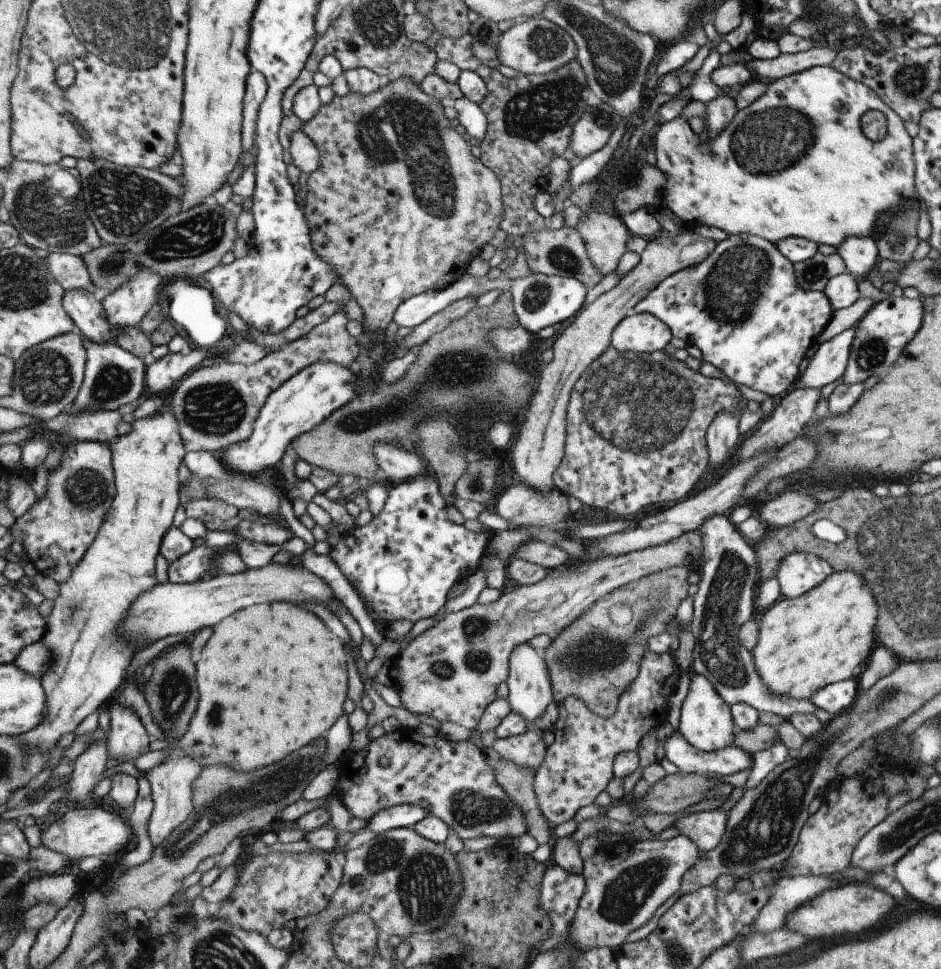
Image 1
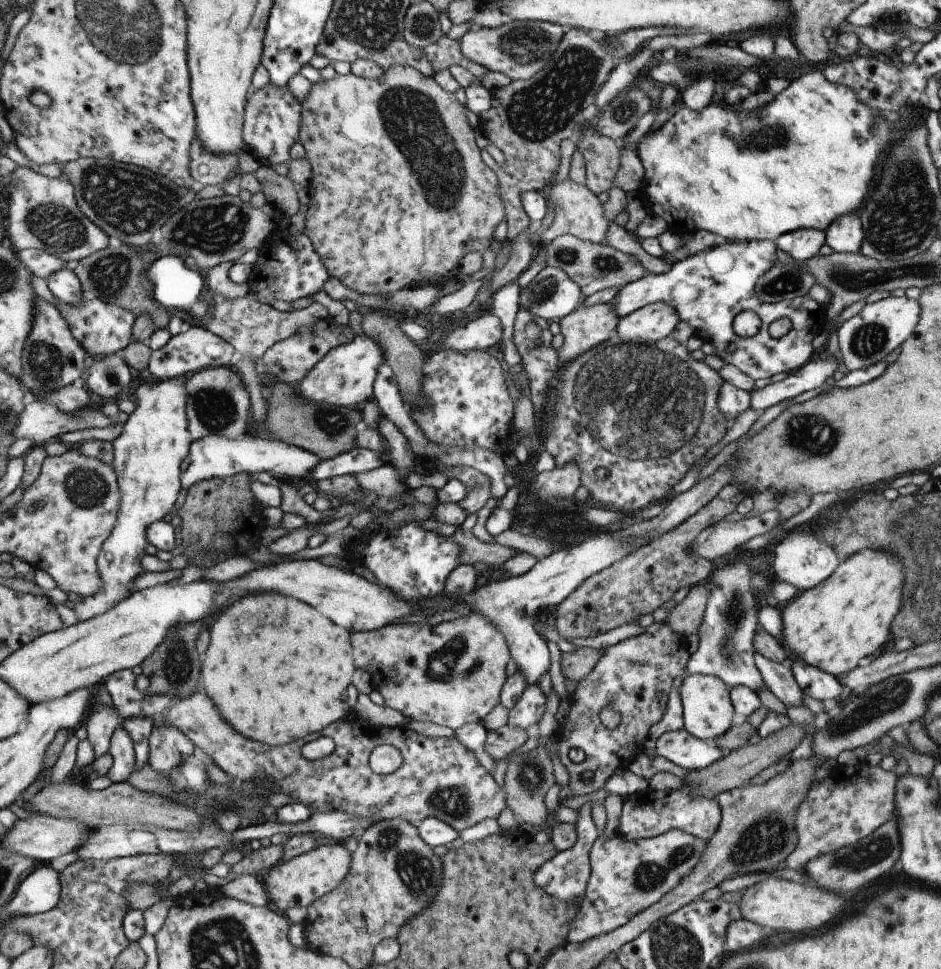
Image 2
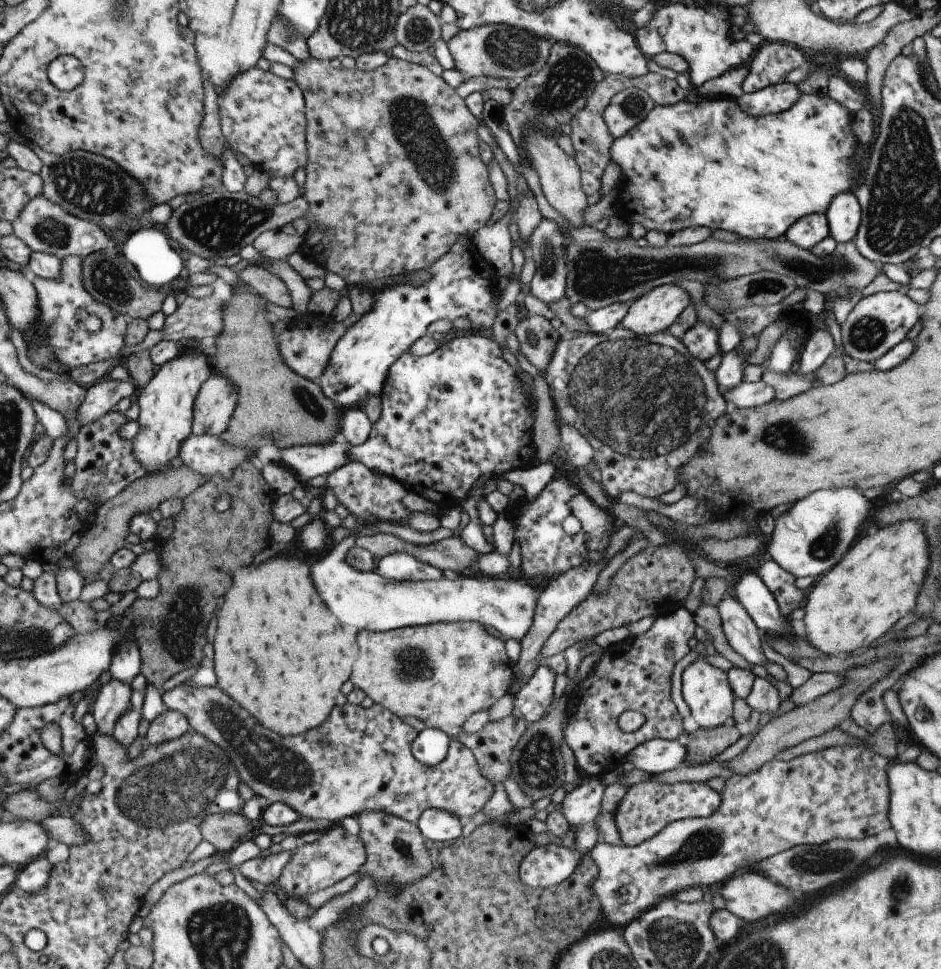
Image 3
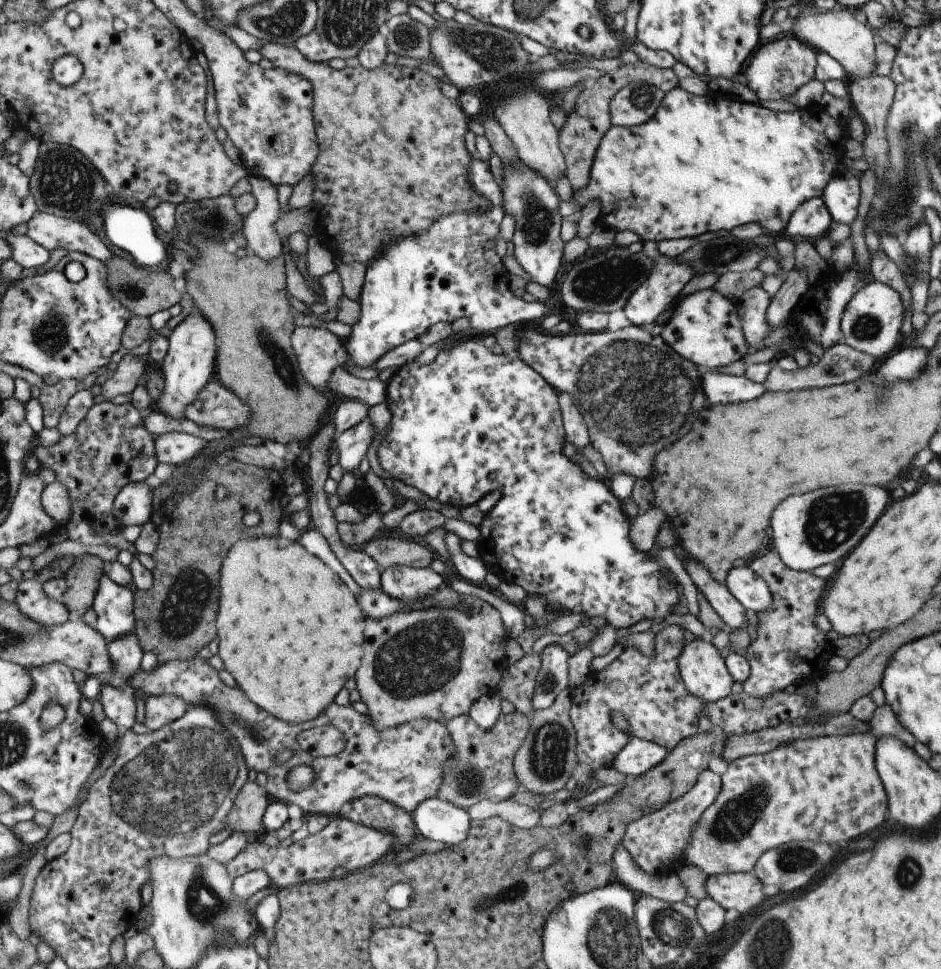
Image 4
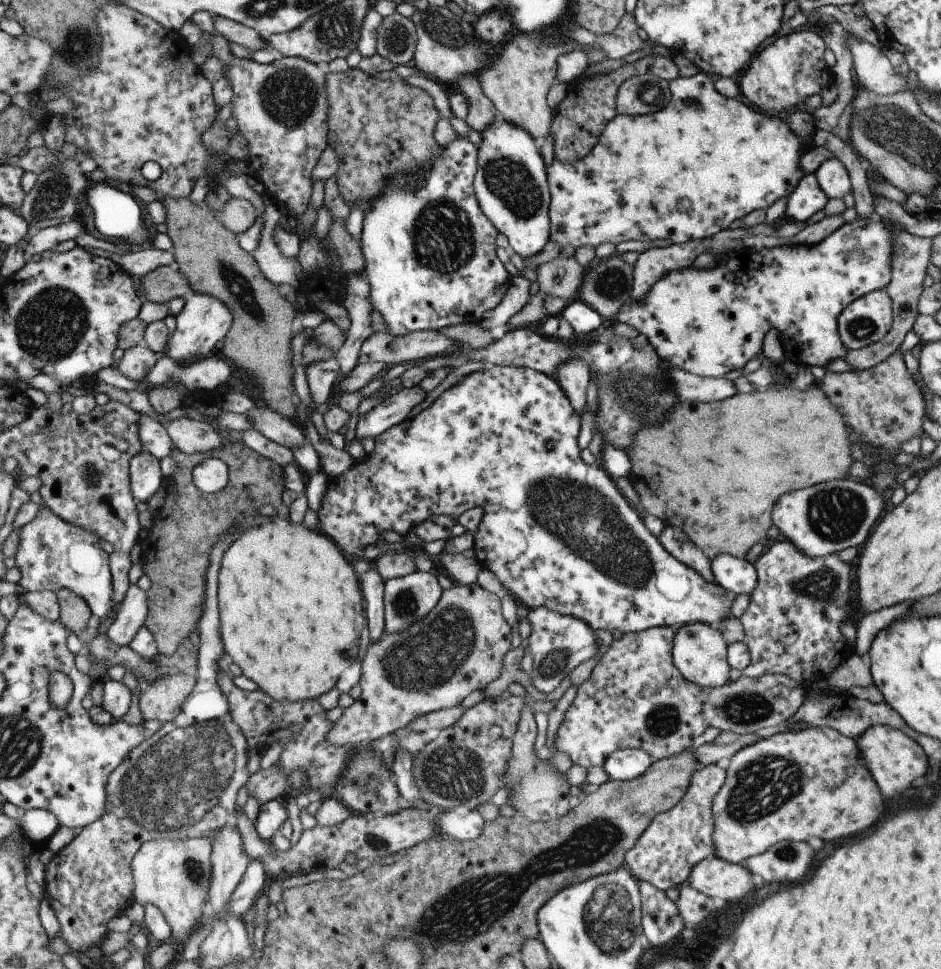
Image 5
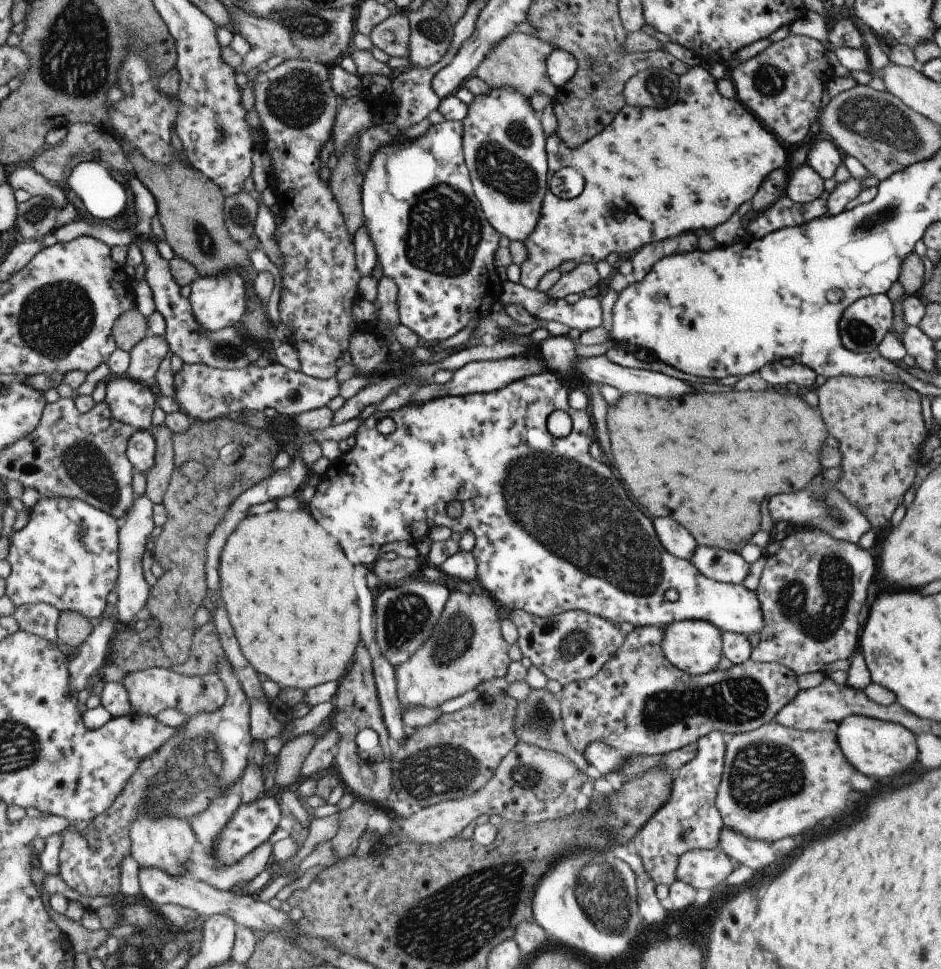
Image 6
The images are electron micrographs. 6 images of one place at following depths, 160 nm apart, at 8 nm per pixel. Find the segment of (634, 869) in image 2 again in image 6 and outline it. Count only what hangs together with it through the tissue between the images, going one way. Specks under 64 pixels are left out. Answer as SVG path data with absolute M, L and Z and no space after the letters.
M773 720L769 721L768 723L766 722L759 728L744 733L735 733L726 743L722 777L720 778L720 783L718 784L714 803L716 809L719 811L720 817L722 818L722 824L726 827L740 832L744 837L759 839L760 841L773 842L779 840L779 838L785 838L785 836L801 834L801 832L805 832L805 830L813 828L815 824L819 824L819 822L821 822L821 820L825 820L825 818L833 820L833 818L841 816L841 814L849 812L849 810L853 808L853 802L851 802L851 800L847 800L847 794L851 792L851 786L849 786L847 778L849 778L849 774L853 774L853 772L855 772L855 770L847 764L846 759L843 758L841 751L838 749L838 744L836 742L835 733L833 730L800 731L780 725Z

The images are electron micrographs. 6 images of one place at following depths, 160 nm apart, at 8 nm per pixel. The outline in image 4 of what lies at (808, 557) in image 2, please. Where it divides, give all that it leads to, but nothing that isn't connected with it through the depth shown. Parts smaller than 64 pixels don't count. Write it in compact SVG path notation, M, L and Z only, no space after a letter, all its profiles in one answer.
M841 484L833 488L819 488L801 496L789 496L771 512L768 521L771 526L771 547L787 568L797 572L809 572L827 563L839 563L873 527L881 512L885 510L887 500L889 496L883 488L863 484Z

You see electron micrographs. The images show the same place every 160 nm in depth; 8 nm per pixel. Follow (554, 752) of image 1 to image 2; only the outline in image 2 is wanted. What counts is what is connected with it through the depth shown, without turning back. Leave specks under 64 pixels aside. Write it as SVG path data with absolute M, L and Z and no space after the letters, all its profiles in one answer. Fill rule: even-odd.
M649 620L649 624L643 633L630 636L607 647L603 655L597 659L589 674L577 682L574 693L567 700L569 713L565 724L554 732L557 739L556 750L558 750L560 763L565 766L569 774L569 788L562 787L558 800L587 794L602 788L603 783L613 774L614 770L628 768L633 757L637 753L643 753L643 741L647 738L647 730L653 723L661 720L661 716L665 712L667 694L671 690L673 679L682 674L689 658L690 654L687 653L684 645L685 638L685 636L676 635L676 632L667 623L656 623ZM606 706L617 711L620 716L619 724L611 730L605 728L599 720L599 711ZM571 748L582 750L584 754L583 760L577 763L572 762L567 757L567 750L571 750ZM583 772L591 772L591 778L588 782L583 783L579 779Z

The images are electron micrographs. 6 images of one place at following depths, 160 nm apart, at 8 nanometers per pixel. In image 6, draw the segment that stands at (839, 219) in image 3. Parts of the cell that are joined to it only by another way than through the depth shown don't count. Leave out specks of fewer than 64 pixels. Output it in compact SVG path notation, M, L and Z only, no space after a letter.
M815 139L808 146L806 163L824 180L833 177L842 157L842 153L831 140Z

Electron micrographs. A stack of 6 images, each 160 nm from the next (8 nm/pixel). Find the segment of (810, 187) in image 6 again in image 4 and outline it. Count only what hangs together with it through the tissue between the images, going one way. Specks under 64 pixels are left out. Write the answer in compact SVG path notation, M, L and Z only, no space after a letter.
M821 197L809 198L801 206L795 208L793 216L789 218L785 232L791 240L819 240L827 235L831 218L823 205Z

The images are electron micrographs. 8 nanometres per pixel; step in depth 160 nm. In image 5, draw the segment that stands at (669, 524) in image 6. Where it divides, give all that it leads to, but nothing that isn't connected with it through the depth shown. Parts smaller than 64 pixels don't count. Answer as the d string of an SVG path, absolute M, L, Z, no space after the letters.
M664 526L658 536L658 542L667 554L673 556L677 562L681 562L681 564L689 566L691 570L695 570L705 582L717 584L713 580L713 574L711 574L709 559L703 555L703 552L697 546L689 542L686 534L683 534L678 527Z

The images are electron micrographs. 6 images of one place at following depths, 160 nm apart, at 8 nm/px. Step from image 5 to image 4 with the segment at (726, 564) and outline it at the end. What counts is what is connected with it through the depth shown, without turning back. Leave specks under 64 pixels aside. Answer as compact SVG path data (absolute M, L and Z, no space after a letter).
M732 567L725 576L724 586L745 610L751 610L756 615L767 610L771 604L771 592L767 584L749 567Z

